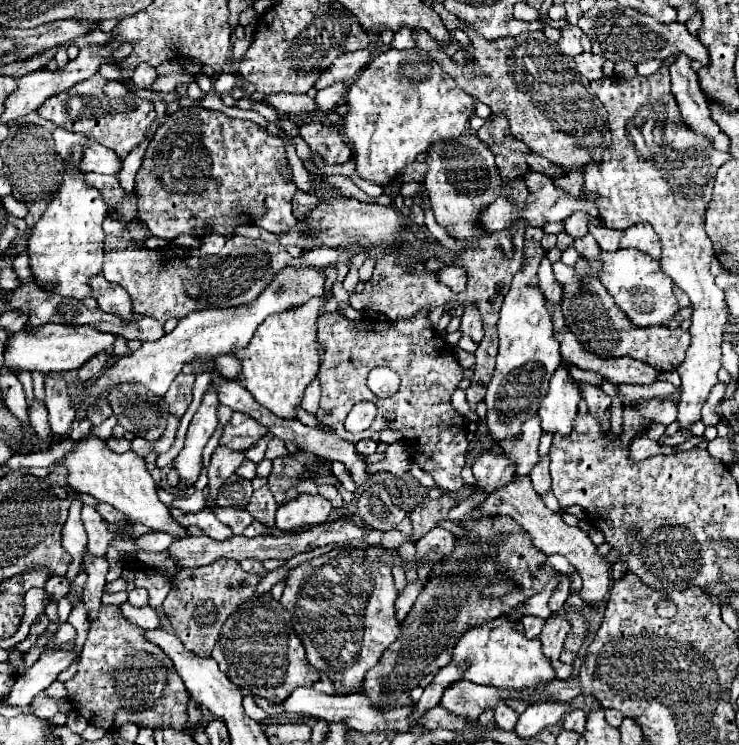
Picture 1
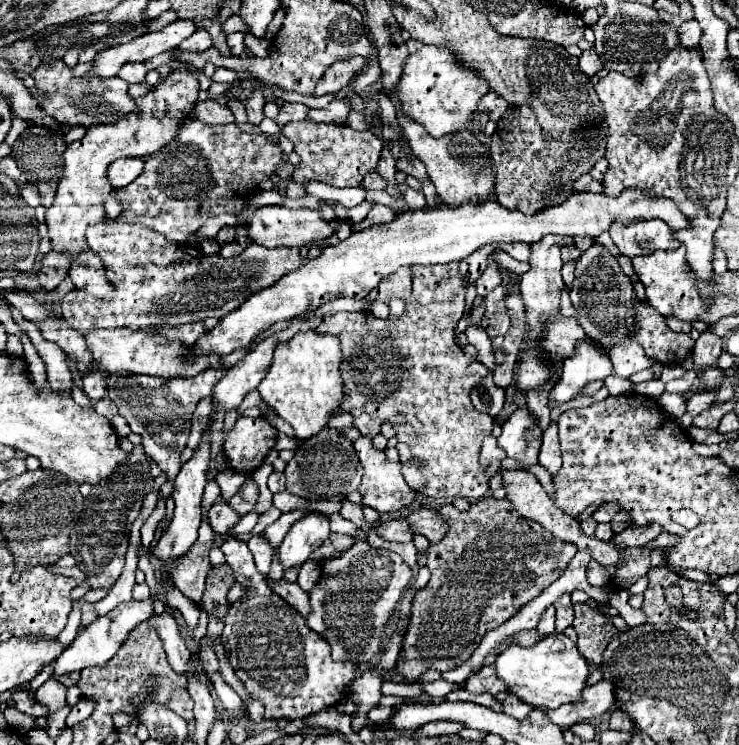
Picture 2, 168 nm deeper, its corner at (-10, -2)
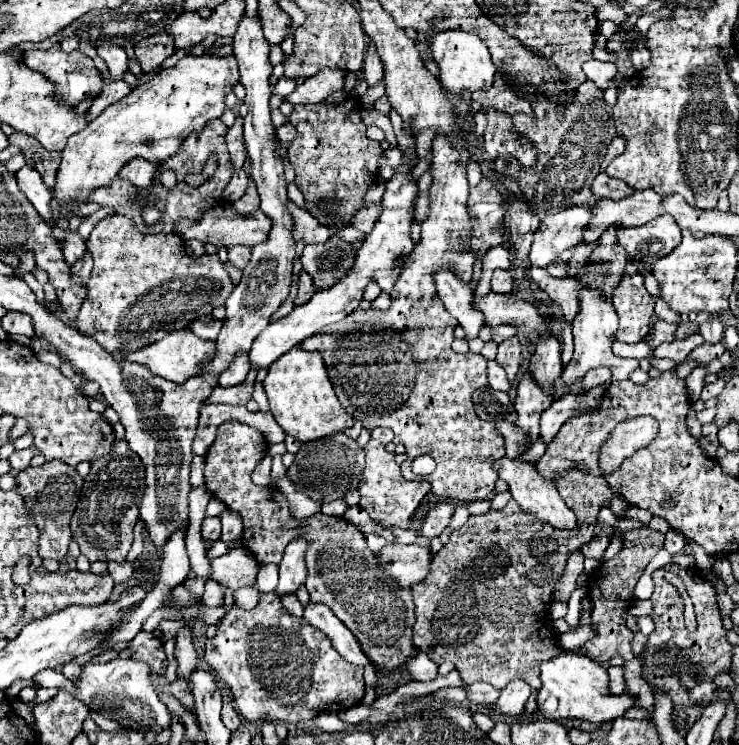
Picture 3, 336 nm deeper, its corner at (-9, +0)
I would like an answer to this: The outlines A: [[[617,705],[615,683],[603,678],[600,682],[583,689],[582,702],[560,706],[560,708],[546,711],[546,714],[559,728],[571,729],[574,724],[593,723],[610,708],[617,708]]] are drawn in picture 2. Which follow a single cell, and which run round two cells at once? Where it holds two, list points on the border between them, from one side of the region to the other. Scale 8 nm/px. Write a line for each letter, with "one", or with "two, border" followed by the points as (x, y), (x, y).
A: one

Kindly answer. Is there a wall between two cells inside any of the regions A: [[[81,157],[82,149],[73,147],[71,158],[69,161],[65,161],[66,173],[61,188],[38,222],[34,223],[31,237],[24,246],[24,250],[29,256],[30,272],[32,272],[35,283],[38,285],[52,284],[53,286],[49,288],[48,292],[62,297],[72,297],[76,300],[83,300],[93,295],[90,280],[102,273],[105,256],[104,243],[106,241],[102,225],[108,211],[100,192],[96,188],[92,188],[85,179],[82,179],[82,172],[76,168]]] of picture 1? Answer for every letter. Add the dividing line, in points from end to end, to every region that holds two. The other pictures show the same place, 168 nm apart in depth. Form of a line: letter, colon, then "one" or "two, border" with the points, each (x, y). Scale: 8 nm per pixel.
A: one

